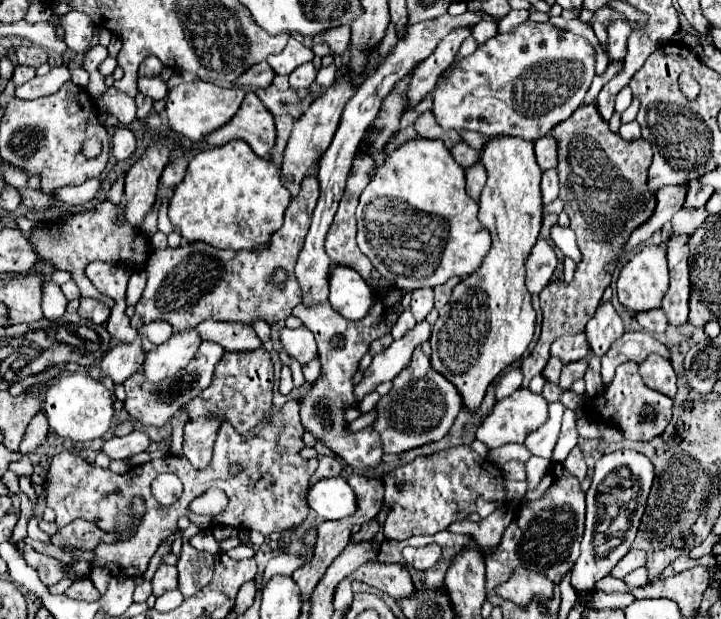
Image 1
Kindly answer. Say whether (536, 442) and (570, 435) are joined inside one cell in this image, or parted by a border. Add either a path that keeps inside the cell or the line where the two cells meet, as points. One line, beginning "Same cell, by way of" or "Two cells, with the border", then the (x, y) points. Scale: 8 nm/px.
Two cells, with the border (551, 460), (555, 446), (557, 445), (560, 436), (561, 424), (565, 409)

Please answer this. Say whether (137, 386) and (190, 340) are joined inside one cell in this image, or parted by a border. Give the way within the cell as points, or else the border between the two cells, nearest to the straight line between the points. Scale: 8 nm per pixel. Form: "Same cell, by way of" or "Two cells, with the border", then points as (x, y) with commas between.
Two cells, with the border (140, 371), (141, 374), (146, 376), (148, 381), (156, 385), (167, 378), (173, 378), (173, 376), (182, 372), (184, 367), (196, 356), (203, 340)

